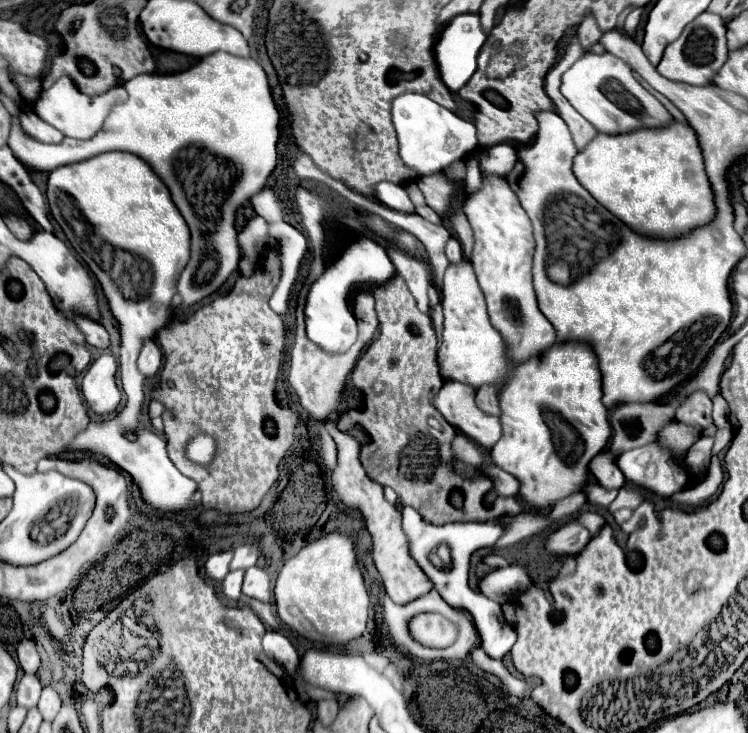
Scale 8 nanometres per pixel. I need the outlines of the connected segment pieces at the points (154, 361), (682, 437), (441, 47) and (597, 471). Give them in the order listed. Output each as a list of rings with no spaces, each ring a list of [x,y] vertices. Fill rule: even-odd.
[[[152,338],[144,340],[136,364],[138,364],[138,370],[140,370],[146,378],[156,376],[156,372],[160,370],[160,364],[162,364],[162,350],[158,348],[158,344],[156,344]]]
[[[668,422],[658,434],[658,442],[664,448],[670,448],[676,456],[682,456],[686,448],[690,448],[698,438],[700,438],[700,428],[696,430],[680,422]]]
[[[478,14],[456,16],[456,20],[452,20],[444,28],[444,32],[442,32],[442,36],[440,36],[440,40],[434,48],[434,54],[436,54],[436,62],[440,64],[440,76],[452,92],[458,92],[472,78],[472,74],[476,72],[478,54],[480,54],[480,48],[484,46],[484,42],[486,42],[486,34],[480,28]]]
[[[606,450],[600,452],[592,462],[590,462],[590,472],[594,474],[594,478],[598,480],[598,484],[606,490],[618,490],[624,486],[626,478],[620,472],[620,468],[616,466],[614,456]]]

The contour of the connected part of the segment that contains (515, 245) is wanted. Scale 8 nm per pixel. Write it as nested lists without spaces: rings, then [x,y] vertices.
[[[482,174],[482,188],[466,196],[464,214],[474,230],[474,250],[470,262],[486,296],[490,320],[494,328],[502,332],[510,358],[514,362],[522,362],[530,356],[542,354],[556,342],[556,332],[552,324],[544,320],[532,288],[532,254],[536,242],[528,214],[520,206],[520,200],[506,178],[496,174]]]

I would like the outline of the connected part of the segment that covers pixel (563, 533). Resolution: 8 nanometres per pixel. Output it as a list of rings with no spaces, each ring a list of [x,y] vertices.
[[[576,520],[566,522],[564,526],[560,526],[556,532],[552,532],[546,538],[546,552],[554,554],[554,556],[562,556],[562,554],[578,554],[588,542],[588,532],[584,526],[576,524]]]

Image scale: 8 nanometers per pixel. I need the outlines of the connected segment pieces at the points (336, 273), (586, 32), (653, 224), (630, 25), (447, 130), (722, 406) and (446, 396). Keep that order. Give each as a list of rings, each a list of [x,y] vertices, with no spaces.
[[[362,236],[348,250],[342,258],[324,270],[324,274],[312,284],[306,302],[306,334],[308,338],[332,354],[346,352],[356,342],[356,318],[348,308],[348,294],[354,286],[368,284],[372,288],[388,284],[396,276],[396,268],[388,258],[384,246],[374,242],[372,238]]]
[[[588,14],[582,24],[578,26],[578,36],[580,36],[580,44],[584,44],[584,50],[588,50],[592,44],[596,44],[602,36],[600,28],[598,28],[598,22],[592,14]]]
[[[672,120],[664,128],[642,128],[626,134],[596,134],[596,138],[576,154],[572,170],[578,182],[600,204],[604,204],[614,216],[622,218],[632,230],[646,236],[680,236],[700,224],[706,224],[714,216],[712,192],[704,172],[698,136],[686,122]]]
[[[638,7],[638,8],[634,9],[627,16],[624,26],[623,26],[623,30],[626,33],[633,34],[636,31],[636,29],[640,23],[642,12],[643,12],[643,7]]]
[[[402,94],[392,102],[392,120],[400,142],[402,160],[422,176],[446,170],[476,148],[476,128],[424,94]]]
[[[716,394],[716,398],[714,398],[714,410],[712,410],[714,426],[716,428],[728,428],[730,424],[728,424],[726,418],[728,418],[728,404],[726,404],[726,400],[720,394]]]
[[[450,380],[436,394],[434,406],[456,430],[476,440],[484,448],[492,448],[502,436],[500,420],[480,412],[480,408],[476,408],[474,394],[474,388]]]

